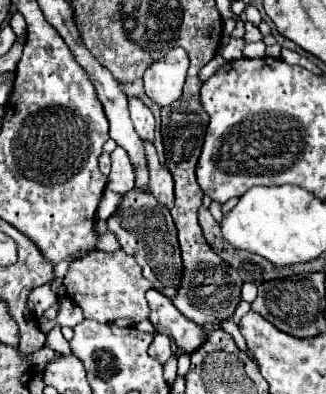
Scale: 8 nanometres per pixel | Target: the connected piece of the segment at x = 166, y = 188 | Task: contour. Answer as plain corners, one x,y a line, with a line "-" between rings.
144,142
146,148
146,162
148,162
148,174
150,174
150,192
156,196
156,200
160,204
164,204
166,208
172,208
174,204
174,180
172,174
160,166
154,144
152,142

